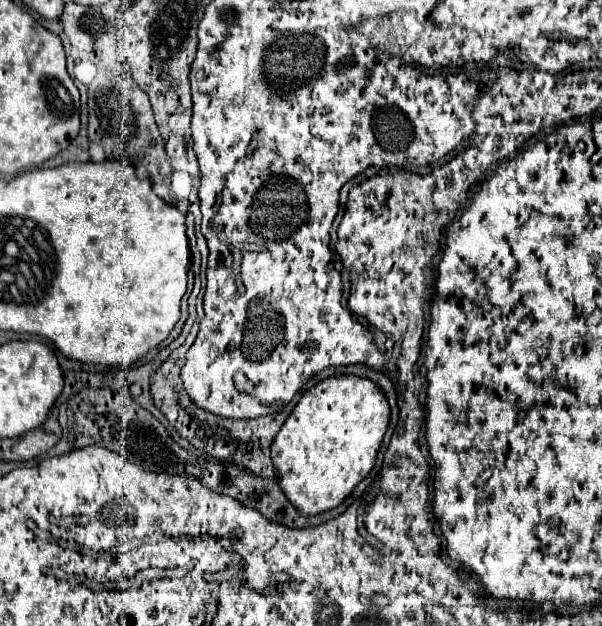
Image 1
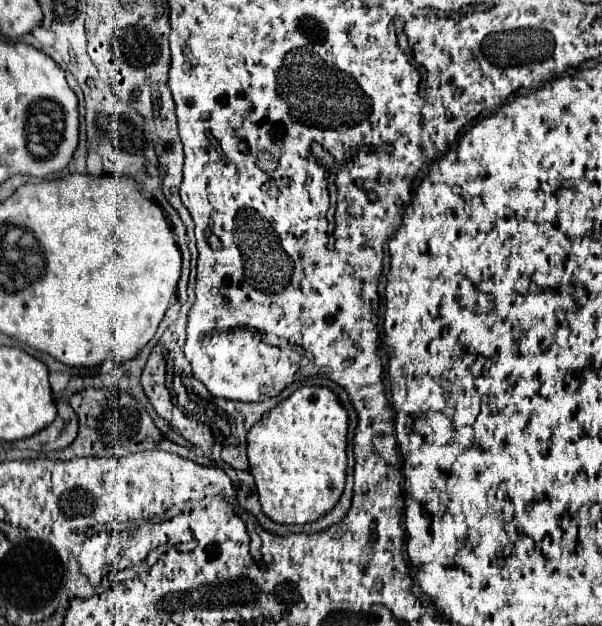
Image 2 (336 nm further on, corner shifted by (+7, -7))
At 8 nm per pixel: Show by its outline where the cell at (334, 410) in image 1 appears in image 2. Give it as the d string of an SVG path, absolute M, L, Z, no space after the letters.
M302 386L252 426L246 440L262 512L280 524L314 522L334 508L346 480L348 412L324 386Z

